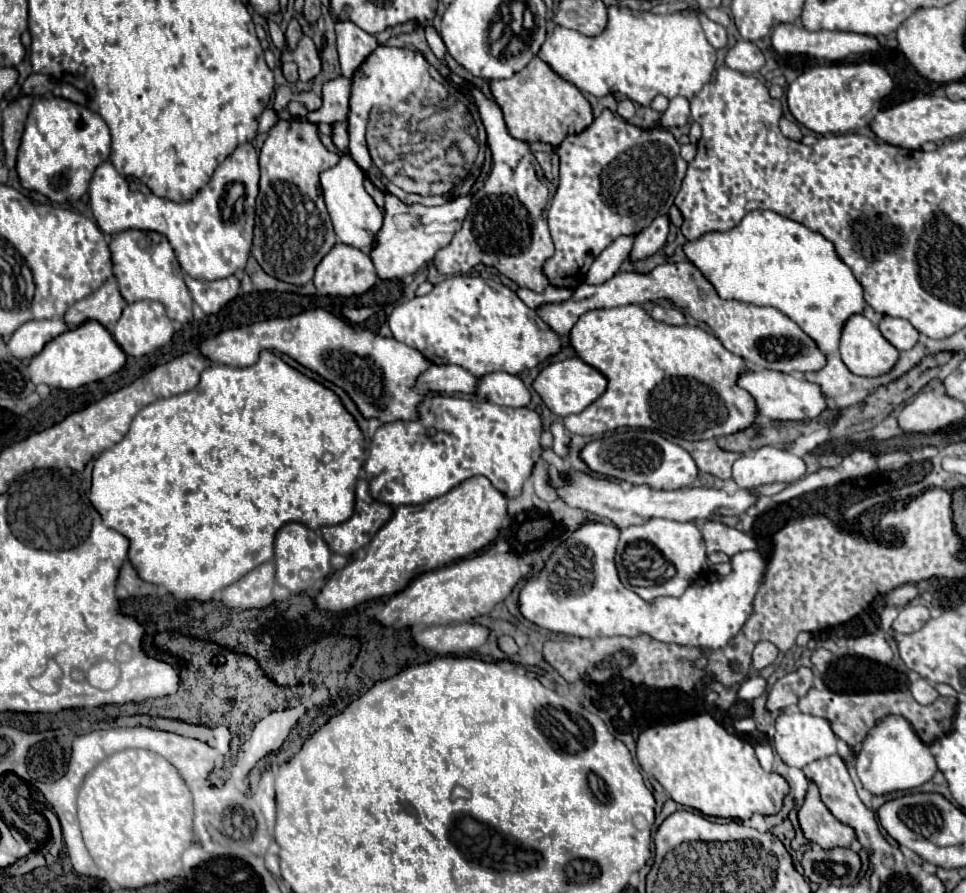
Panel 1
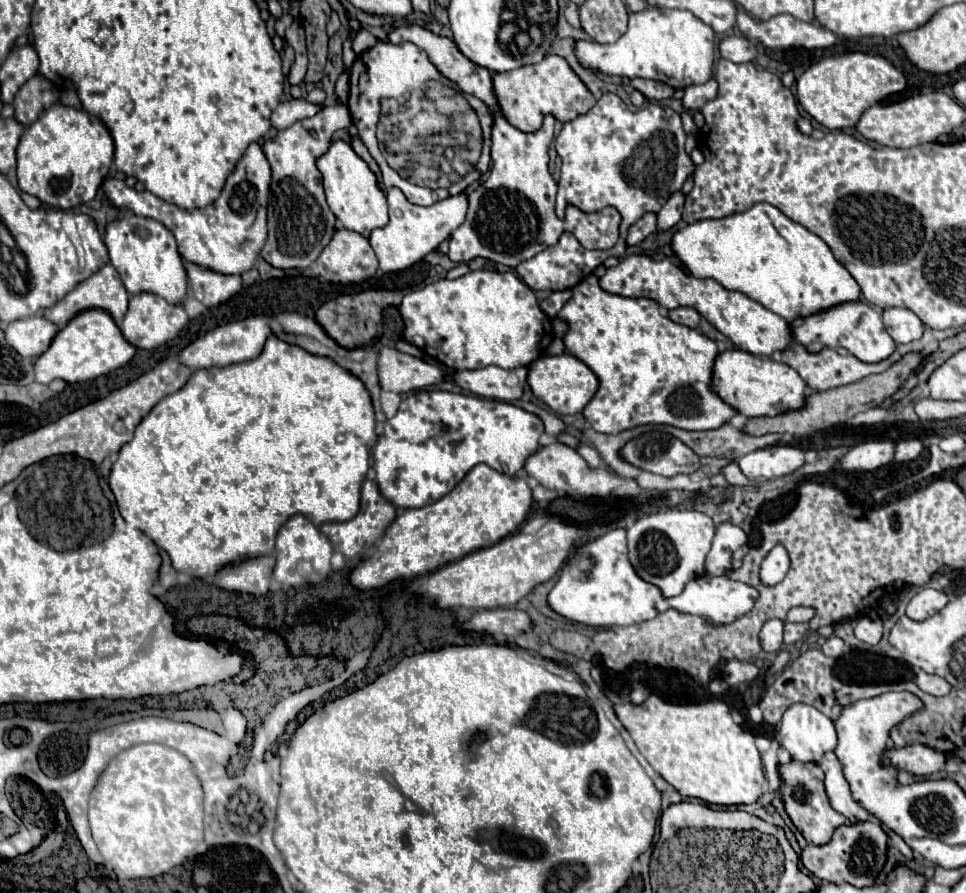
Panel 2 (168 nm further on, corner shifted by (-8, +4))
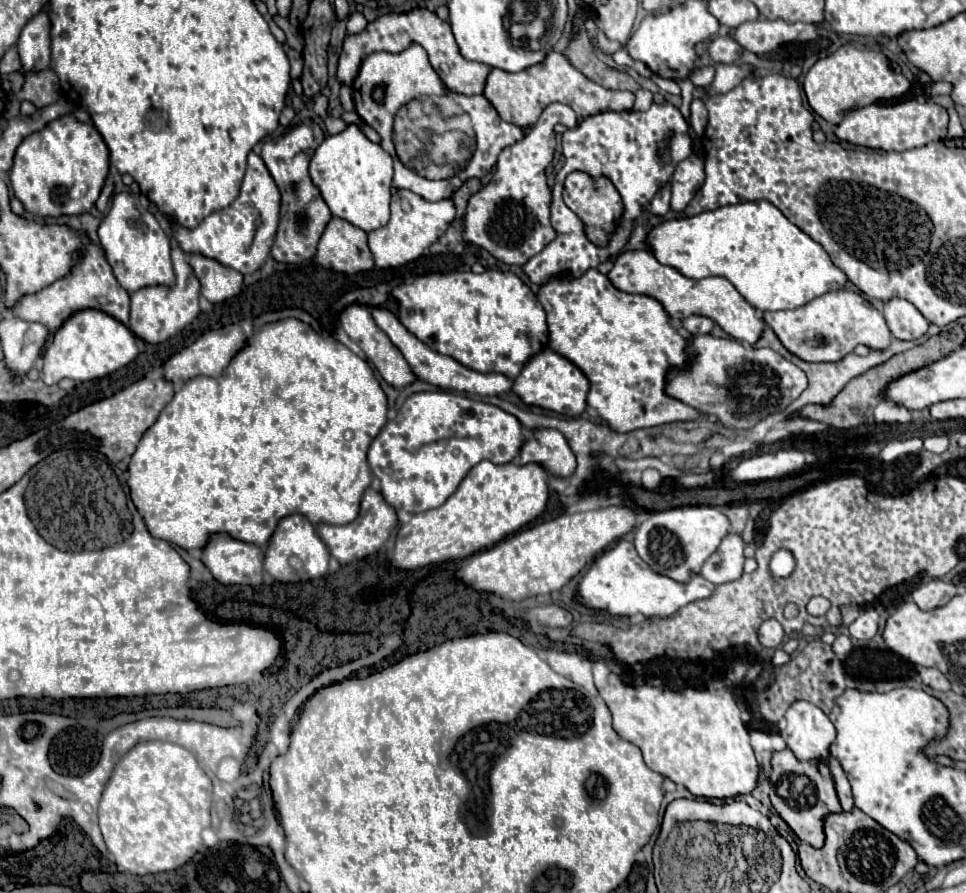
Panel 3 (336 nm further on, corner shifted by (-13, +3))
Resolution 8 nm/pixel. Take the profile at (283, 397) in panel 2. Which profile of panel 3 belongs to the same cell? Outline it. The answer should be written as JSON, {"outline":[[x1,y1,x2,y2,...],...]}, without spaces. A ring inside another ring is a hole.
{"outline":[[286,318,278,322,264,324,260,330,256,330,246,346,230,360,226,370,222,372,220,378,206,378,198,376,188,380,174,398,166,404,166,408,160,412,158,420,154,426,146,430,142,436,132,460,130,460,130,476,128,476,128,486,132,500,136,508,140,510,150,534,154,538,162,538,174,546,182,546,186,550,192,548,204,548,208,542,208,536,214,532,226,532,232,538,256,544,256,546,266,546,278,520,288,516,288,514,302,514,306,516,314,526,320,522,326,524,350,524,360,510,360,498,364,490,372,482,372,470,368,466,366,454,370,442,378,436,378,432,386,424,386,412,388,412,388,400,386,394,374,376,374,370,370,364,356,356,352,350,348,350,342,342,338,342,334,336,322,336,318,334,310,324,296,320,296,318]]}

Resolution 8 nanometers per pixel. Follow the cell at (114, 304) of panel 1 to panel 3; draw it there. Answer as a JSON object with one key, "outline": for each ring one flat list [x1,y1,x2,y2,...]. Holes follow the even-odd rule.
{"outline":[[86,244,84,256,72,266,72,272,68,272,68,276,56,280,56,284,50,284,48,288,42,288,32,296,20,296,20,300,16,300,10,312,22,320,40,322,48,330,58,330,76,310,84,310,84,308,102,310,128,326,130,294,116,282,112,268,106,262,104,250,94,244]]}

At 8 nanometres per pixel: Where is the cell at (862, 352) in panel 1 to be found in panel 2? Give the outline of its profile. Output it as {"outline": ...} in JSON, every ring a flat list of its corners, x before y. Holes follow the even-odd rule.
{"outline":[[863,301,841,303,833,309,821,311,807,319,795,319,791,321,791,329,795,339,803,343,809,351,821,351,823,347,831,347,831,349,845,347,851,355,855,355,863,363,879,363,887,359,897,347,897,343,891,339,891,335,887,333,881,321,881,313,877,313,871,305]]}

